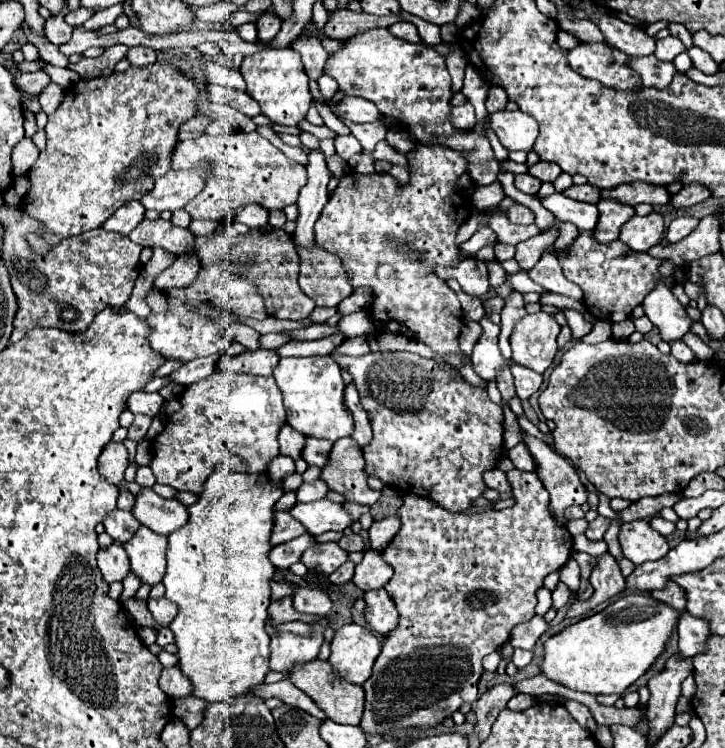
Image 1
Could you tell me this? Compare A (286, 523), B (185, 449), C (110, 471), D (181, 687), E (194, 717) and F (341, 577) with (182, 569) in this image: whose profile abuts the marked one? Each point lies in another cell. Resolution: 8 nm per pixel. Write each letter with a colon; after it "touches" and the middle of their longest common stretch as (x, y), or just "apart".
A: touches (271, 530)
B: touches (232, 469)
C: apart
D: touches (186, 677)
E: touches (200, 698)
F: apart

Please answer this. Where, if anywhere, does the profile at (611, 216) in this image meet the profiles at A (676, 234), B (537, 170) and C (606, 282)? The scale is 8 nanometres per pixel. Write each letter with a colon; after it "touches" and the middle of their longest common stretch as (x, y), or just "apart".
A: apart
B: apart
C: touches (602, 242)

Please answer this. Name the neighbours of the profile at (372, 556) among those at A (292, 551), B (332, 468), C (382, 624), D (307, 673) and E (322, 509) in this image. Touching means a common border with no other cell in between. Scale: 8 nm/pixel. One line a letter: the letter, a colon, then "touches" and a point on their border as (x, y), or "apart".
A: apart
B: apart
C: touches (374, 589)
D: apart
E: apart

